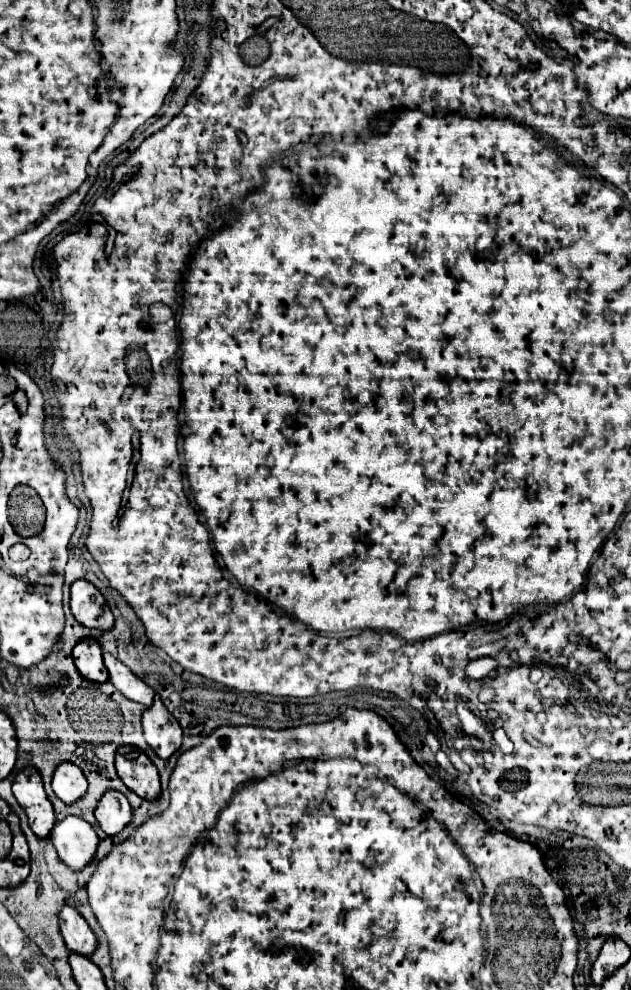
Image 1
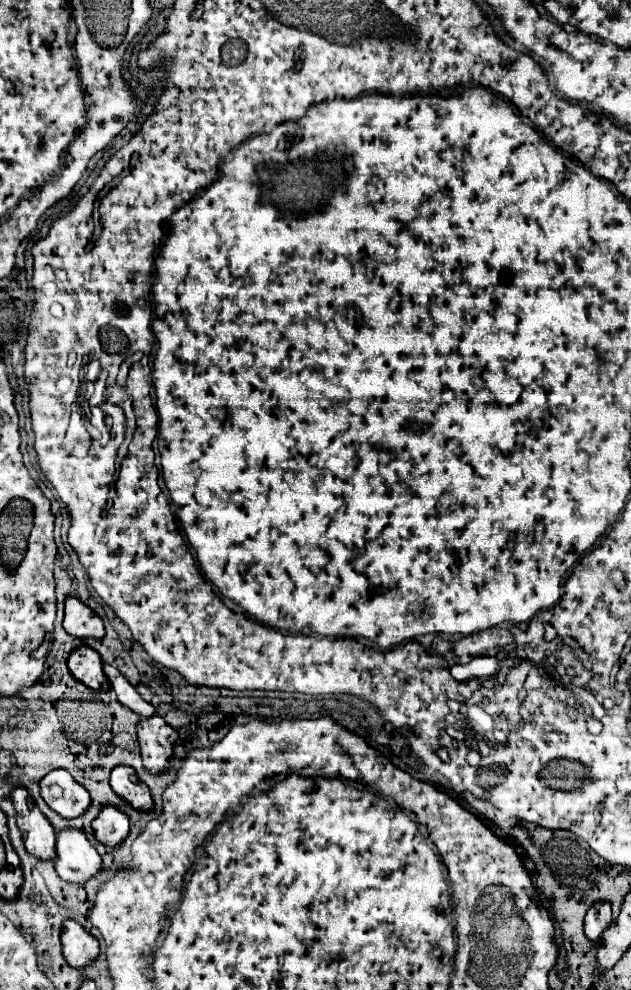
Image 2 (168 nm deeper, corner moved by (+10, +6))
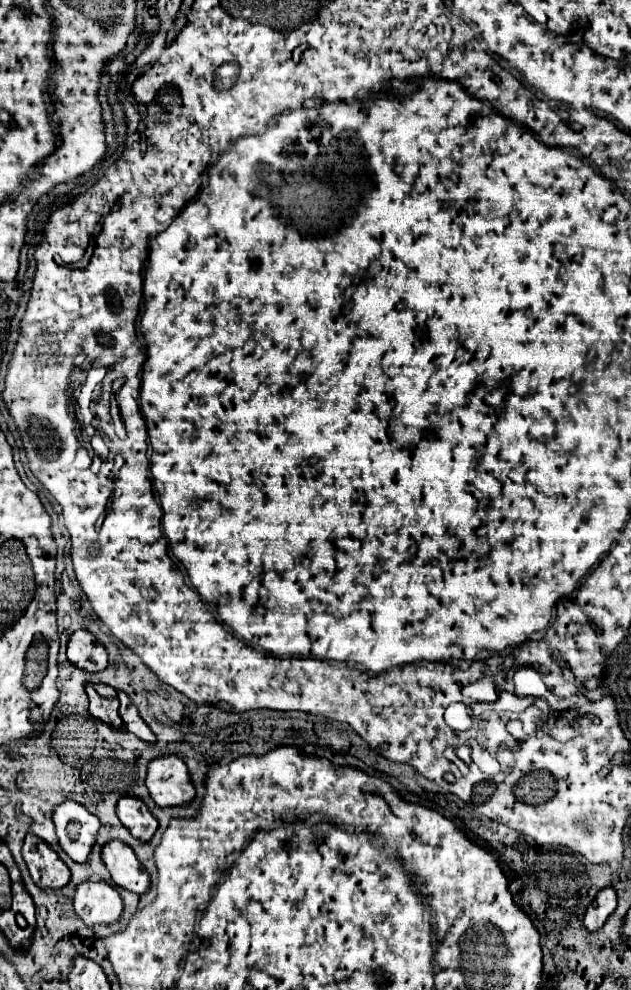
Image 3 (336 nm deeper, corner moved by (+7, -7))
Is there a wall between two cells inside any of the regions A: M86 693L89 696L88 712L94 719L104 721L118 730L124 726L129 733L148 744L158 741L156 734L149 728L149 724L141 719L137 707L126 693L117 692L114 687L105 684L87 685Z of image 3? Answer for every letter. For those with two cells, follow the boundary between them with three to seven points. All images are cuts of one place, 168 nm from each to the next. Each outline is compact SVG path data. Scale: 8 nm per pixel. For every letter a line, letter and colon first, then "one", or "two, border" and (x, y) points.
A: two, border (118, 692), (119, 705), (117, 711), (123, 725)

